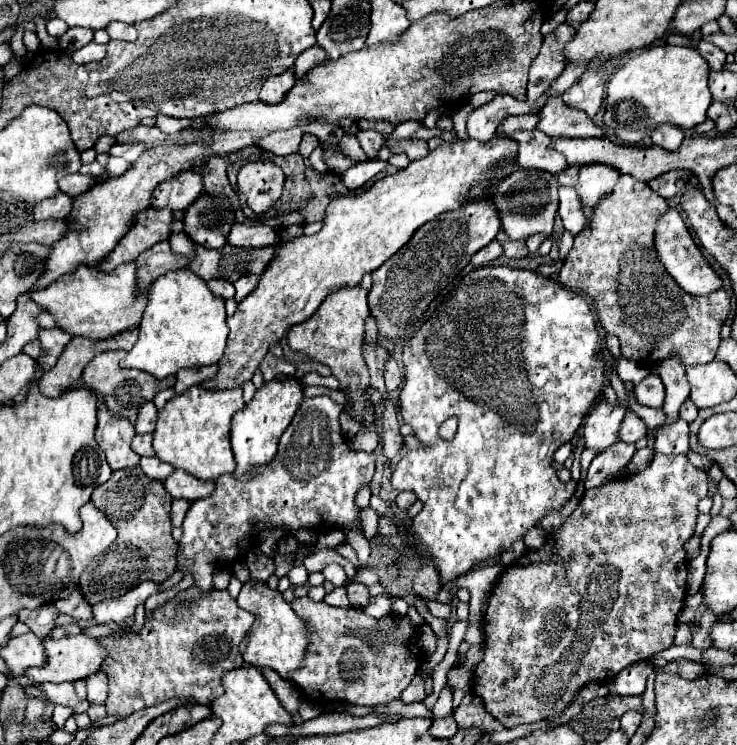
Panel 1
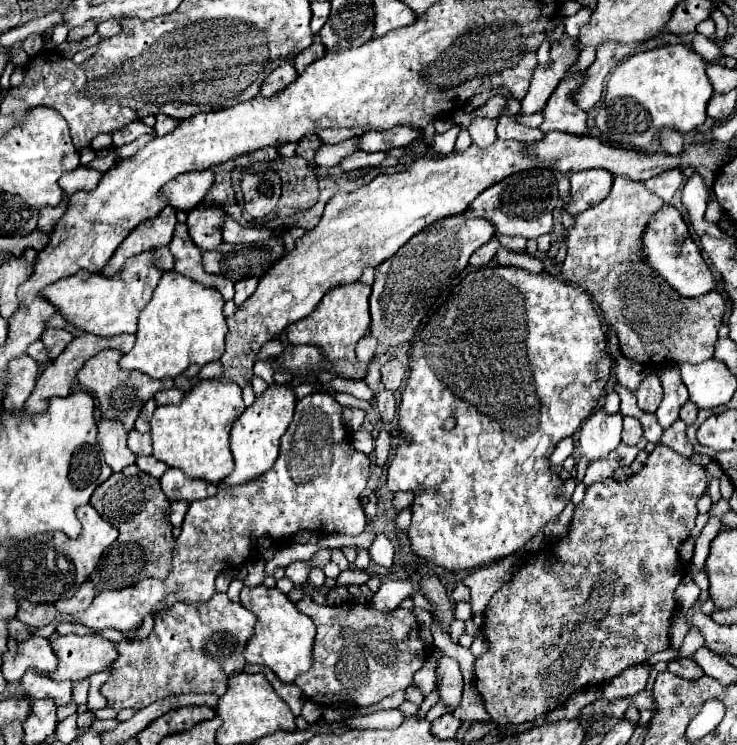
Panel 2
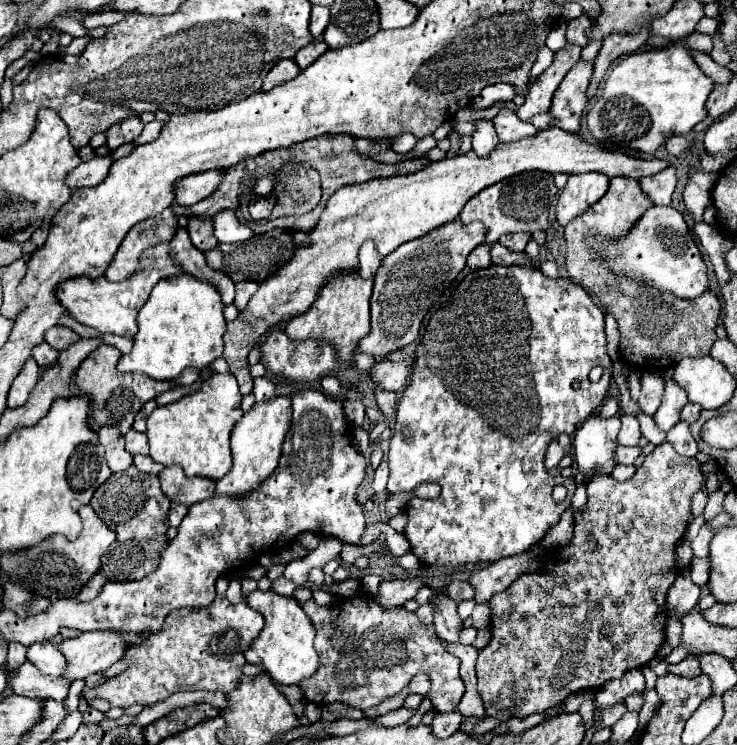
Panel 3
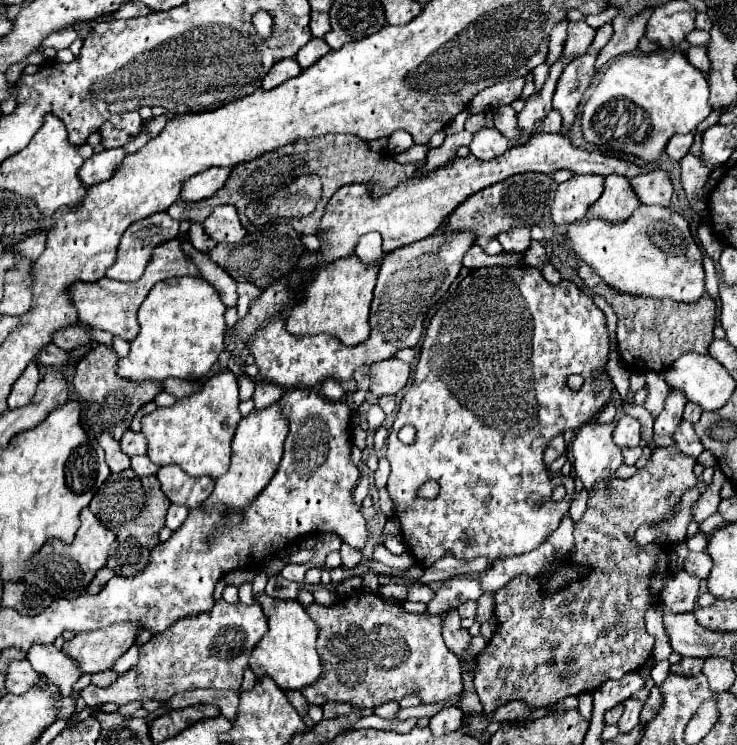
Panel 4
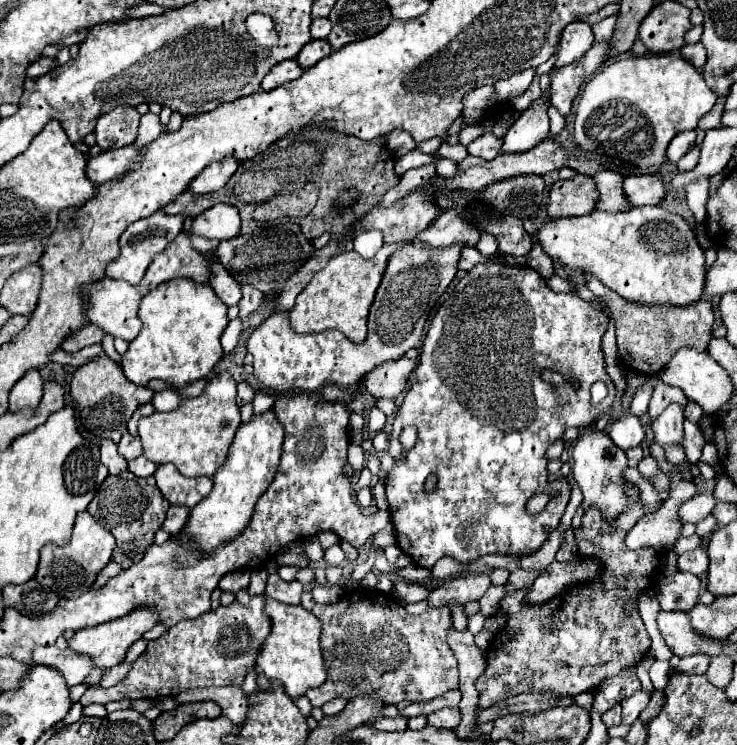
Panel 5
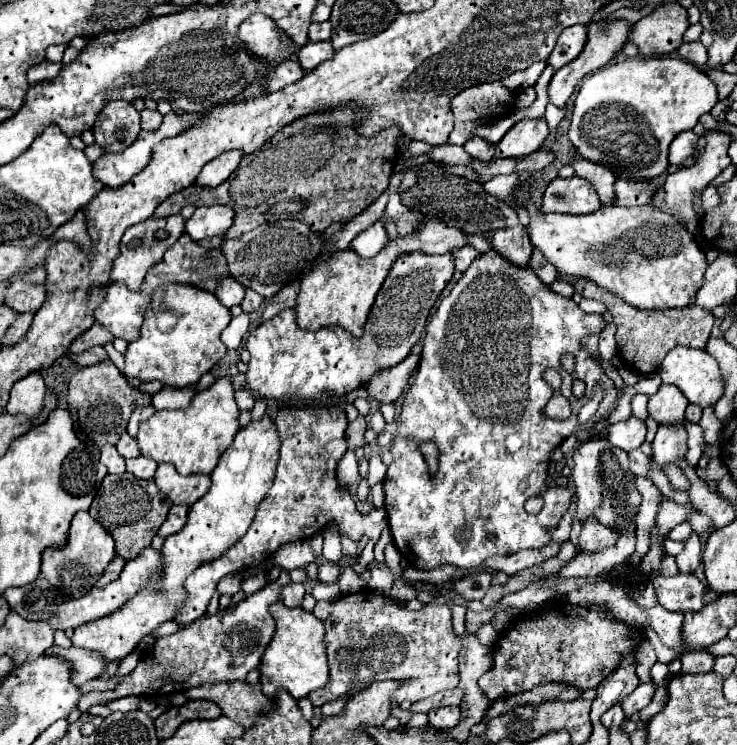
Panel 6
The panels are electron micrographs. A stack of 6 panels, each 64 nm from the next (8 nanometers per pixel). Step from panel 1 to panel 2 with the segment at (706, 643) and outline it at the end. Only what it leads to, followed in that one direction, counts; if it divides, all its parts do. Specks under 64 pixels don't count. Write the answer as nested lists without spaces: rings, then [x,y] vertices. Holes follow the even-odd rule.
[[[688,632],[688,636],[684,638],[684,642],[682,642],[680,650],[678,650],[678,656],[676,656],[676,660],[692,656],[692,654],[694,654],[698,648],[700,648],[700,636],[696,636],[696,632]],[[684,654],[688,654],[688,656],[684,656]]]

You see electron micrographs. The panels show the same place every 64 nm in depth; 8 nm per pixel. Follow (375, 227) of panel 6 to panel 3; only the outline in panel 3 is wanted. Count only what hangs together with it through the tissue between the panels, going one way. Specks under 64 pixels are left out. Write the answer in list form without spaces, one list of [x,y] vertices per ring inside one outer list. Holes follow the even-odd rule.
[[[366,240],[362,246],[360,246],[360,254],[358,254],[358,260],[360,260],[360,274],[364,278],[372,278],[380,266],[380,254],[376,252],[376,242],[374,240]]]

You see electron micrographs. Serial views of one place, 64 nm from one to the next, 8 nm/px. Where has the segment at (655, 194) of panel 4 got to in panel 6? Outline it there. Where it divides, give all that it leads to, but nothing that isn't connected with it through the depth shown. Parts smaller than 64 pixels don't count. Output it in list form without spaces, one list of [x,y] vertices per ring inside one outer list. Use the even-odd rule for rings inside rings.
[[[616,180],[612,206],[638,206],[638,204],[648,204],[652,192],[654,192],[654,186],[648,184],[648,182]]]

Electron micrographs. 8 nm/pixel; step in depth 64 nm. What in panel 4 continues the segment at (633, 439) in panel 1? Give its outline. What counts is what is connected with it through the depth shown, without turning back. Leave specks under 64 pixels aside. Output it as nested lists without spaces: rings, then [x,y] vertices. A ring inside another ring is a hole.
[[[624,414],[624,416],[616,422],[616,428],[614,428],[612,438],[614,438],[616,446],[620,446],[620,448],[638,446],[638,444],[640,444],[640,424],[638,424],[638,420]]]

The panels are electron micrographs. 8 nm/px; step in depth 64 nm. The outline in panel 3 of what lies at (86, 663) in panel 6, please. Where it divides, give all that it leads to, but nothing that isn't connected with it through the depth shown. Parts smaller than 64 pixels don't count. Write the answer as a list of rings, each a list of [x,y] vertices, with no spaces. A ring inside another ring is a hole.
[[[40,642],[40,644],[32,644],[28,648],[26,658],[46,676],[52,678],[64,678],[66,672],[66,660],[60,654],[60,650],[52,644],[52,642]]]

